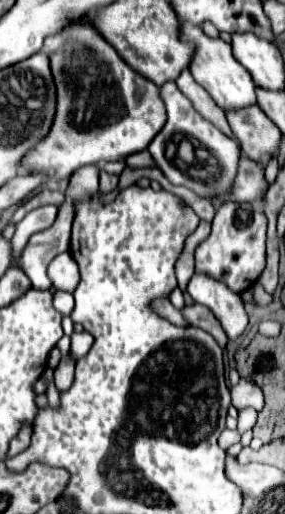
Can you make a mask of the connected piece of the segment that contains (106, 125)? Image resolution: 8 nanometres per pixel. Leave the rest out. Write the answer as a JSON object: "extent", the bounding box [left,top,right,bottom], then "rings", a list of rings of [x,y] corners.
{"extent":[21,25,167,181],"rings":[[[69,25],[45,39],[57,85],[57,113],[49,135],[21,161],[23,169],[47,173],[49,181],[69,179],[83,165],[105,165],[147,149],[167,121],[155,83],[135,73],[89,25]]]}

